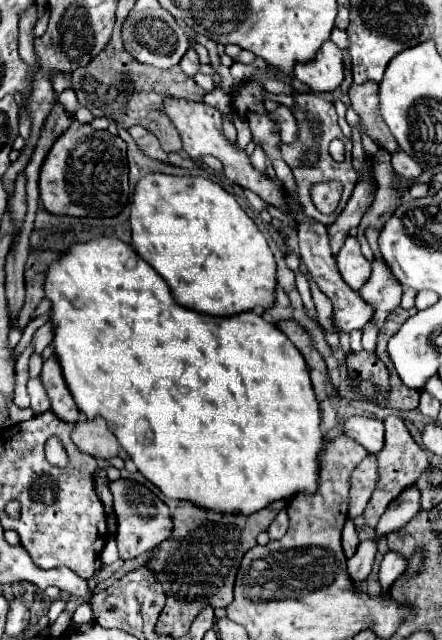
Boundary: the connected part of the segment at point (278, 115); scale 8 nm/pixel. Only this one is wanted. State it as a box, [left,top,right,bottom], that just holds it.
[271,107,299,143]

